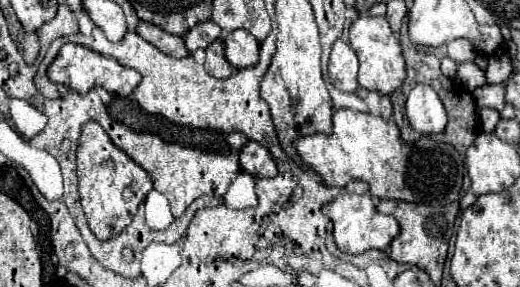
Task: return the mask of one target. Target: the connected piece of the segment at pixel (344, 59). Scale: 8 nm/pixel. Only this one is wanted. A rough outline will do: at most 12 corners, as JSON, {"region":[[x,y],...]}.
{"region":[[344,41],[332,45],[330,83],[354,93],[358,57]]}

